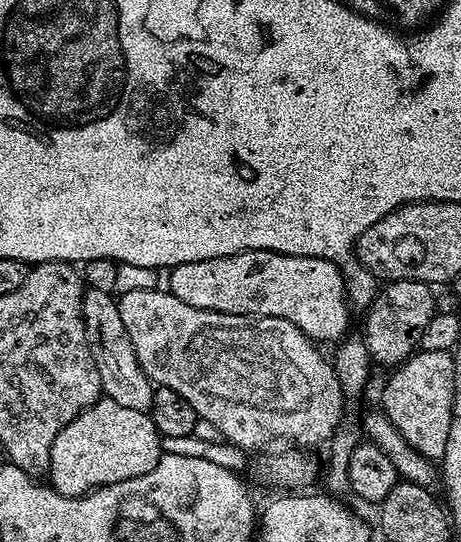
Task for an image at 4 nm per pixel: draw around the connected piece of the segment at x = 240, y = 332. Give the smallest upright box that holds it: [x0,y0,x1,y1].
[117,289,345,451]

